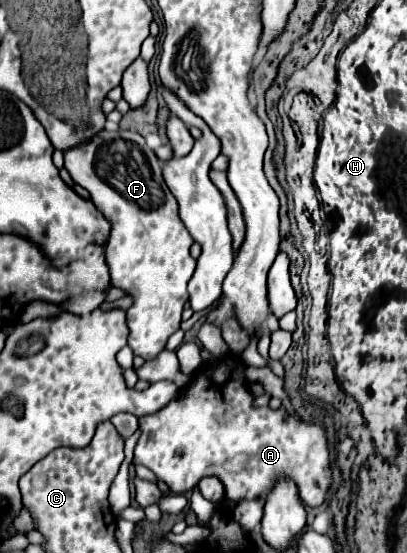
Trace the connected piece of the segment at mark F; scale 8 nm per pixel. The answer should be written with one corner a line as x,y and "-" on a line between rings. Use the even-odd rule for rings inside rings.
99,131
87,143
71,147
63,151
65,169
71,179
89,191
91,201
103,211
103,215
111,221
111,237
105,247
105,261
111,275
111,285
129,291
135,299
133,307
127,309
127,325
129,325
129,347
133,355
143,357
145,361
155,359
167,345
167,339
179,329
181,313
185,303
189,301
187,283
195,271
195,259
189,255
189,247
193,243
191,235
179,223
175,197
167,191
161,177
161,163
155,153
145,145
143,137
133,131

